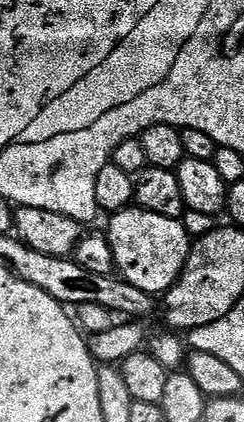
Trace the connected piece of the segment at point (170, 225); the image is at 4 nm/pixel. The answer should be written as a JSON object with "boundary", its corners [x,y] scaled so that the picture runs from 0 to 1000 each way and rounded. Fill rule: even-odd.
{"boundary":[[[561,488],[471,502],[447,521],[443,566],[480,652],[561,685],[619,697],[693,692],[754,640],[787,576],[787,562],[746,524],[672,517],[672,507],[623,507]]]}

